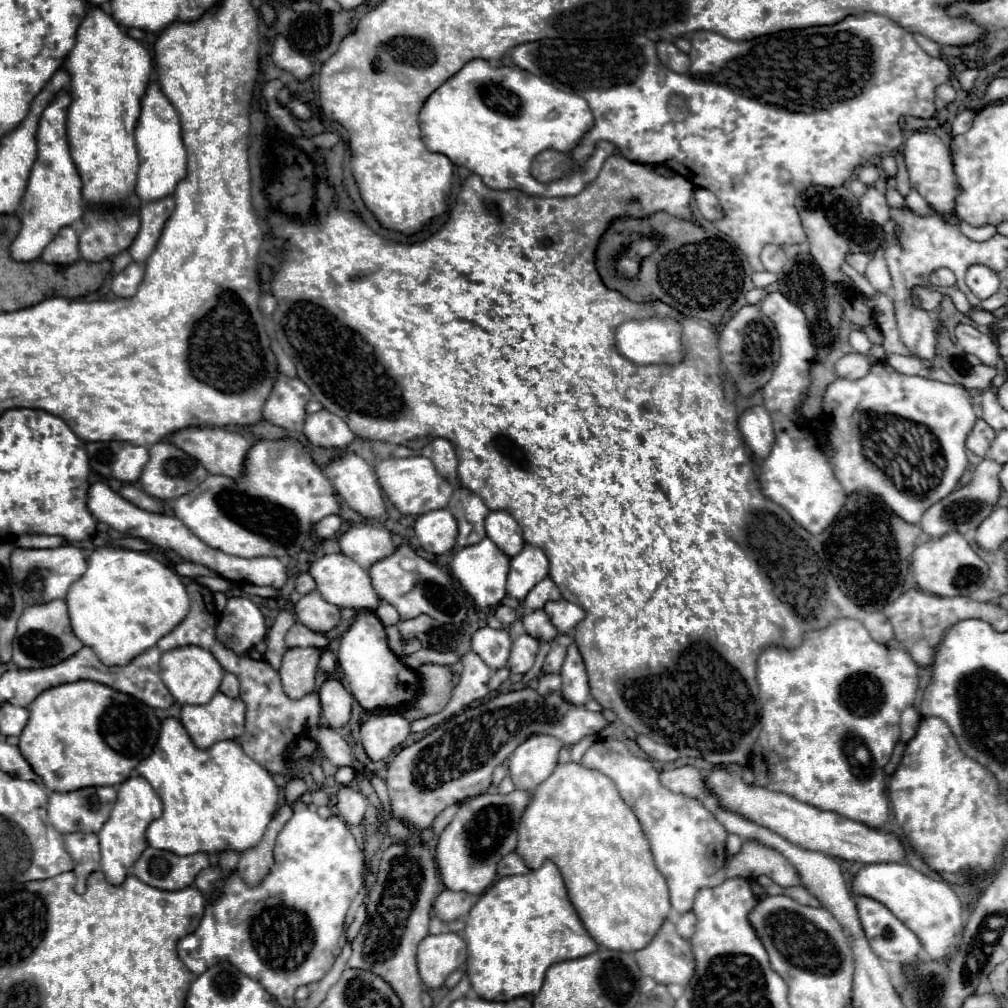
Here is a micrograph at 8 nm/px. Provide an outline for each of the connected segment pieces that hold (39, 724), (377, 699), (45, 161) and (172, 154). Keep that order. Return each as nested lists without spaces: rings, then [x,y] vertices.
[[[72,682],[44,690],[28,706],[30,720],[20,734],[20,752],[48,790],[72,792],[84,786],[114,786],[132,776],[136,762],[146,758],[156,744],[160,720],[152,708],[144,706],[128,694],[120,694],[100,682]]]
[[[358,612],[340,638],[338,664],[344,670],[344,682],[364,710],[380,706],[402,706],[416,696],[416,672],[400,662],[386,642],[386,630],[374,612]]]
[[[62,90],[56,94],[56,98],[48,104],[48,108],[40,116],[38,132],[36,132],[38,158],[32,166],[30,180],[20,206],[22,228],[16,240],[12,242],[14,260],[22,260],[22,262],[36,260],[42,254],[44,246],[52,242],[52,238],[58,234],[60,228],[74,224],[76,220],[80,220],[80,214],[84,214],[82,180],[70,158],[70,148],[66,140],[66,108],[70,106],[70,102],[72,102],[70,94]]]
[[[150,82],[146,86],[146,92],[142,96],[142,110],[134,128],[138,158],[140,158],[140,170],[138,170],[138,182],[136,182],[136,194],[140,202],[152,202],[156,198],[164,198],[164,194],[172,194],[176,188],[176,182],[184,178],[184,166],[186,166],[186,154],[184,144],[180,142],[180,118],[170,100],[162,94],[158,82]]]

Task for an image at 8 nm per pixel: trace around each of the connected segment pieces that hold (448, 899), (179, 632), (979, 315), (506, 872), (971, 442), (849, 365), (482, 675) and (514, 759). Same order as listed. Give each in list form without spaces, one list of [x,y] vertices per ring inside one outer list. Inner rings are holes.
[[[444,890],[438,894],[438,898],[434,900],[434,912],[440,920],[444,922],[452,922],[458,920],[462,916],[468,914],[468,910],[474,904],[474,896],[472,894],[464,894],[464,892],[454,892],[454,890]]]
[[[190,582],[188,594],[192,600],[190,614],[186,620],[182,620],[172,632],[170,632],[170,648],[186,646],[186,644],[198,644],[210,652],[216,654],[216,606],[214,606],[214,594],[200,586],[198,582]]]
[[[972,310],[970,318],[978,324],[978,326],[992,326],[996,322],[996,316],[988,310]]]
[[[512,852],[506,854],[500,862],[498,862],[498,876],[512,876],[512,874],[526,874],[528,866],[522,862],[522,858]]]
[[[978,420],[966,438],[966,448],[978,456],[986,456],[986,450],[992,444],[992,438],[996,438],[996,432],[984,420]]]
[[[848,354],[844,356],[842,360],[836,362],[836,372],[838,376],[842,378],[850,378],[850,380],[856,380],[856,378],[862,378],[868,374],[868,370],[872,368],[872,362],[866,354]]]
[[[466,652],[462,656],[460,682],[454,688],[454,694],[452,694],[448,706],[438,714],[412,722],[411,731],[425,731],[434,725],[440,724],[445,719],[454,716],[454,714],[458,714],[460,710],[464,710],[474,700],[484,698],[488,694],[490,674],[492,674],[492,670],[488,666],[484,666],[484,662],[480,662],[480,658],[476,658],[476,654]]]
[[[548,734],[528,736],[512,754],[510,754],[510,778],[518,790],[532,792],[558,762],[558,752],[562,742]]]

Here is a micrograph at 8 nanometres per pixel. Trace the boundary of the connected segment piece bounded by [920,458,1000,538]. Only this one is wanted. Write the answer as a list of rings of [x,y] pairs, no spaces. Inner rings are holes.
[[[984,458],[978,462],[978,466],[974,468],[974,476],[972,476],[972,482],[952,494],[948,494],[946,498],[942,498],[940,502],[932,504],[922,520],[920,520],[920,528],[924,530],[926,536],[930,538],[940,538],[940,534],[948,534],[948,532],[960,532],[964,534],[966,530],[970,528],[978,528],[980,522],[992,514],[992,510],[996,508],[998,504],[998,496],[1000,496],[1000,480],[998,480],[998,474],[1000,474],[1000,464],[990,460],[990,458]]]

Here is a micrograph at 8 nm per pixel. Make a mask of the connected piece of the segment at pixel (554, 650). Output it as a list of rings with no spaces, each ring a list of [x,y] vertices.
[[[560,634],[560,636],[556,636],[556,638],[552,640],[552,648],[550,648],[550,652],[548,652],[548,656],[546,656],[546,662],[544,662],[544,668],[542,668],[546,674],[548,674],[548,672],[558,674],[558,672],[560,672],[562,662],[564,662],[564,658],[566,658],[566,650],[568,650],[570,644],[572,644],[572,638],[566,636],[566,634]]]

